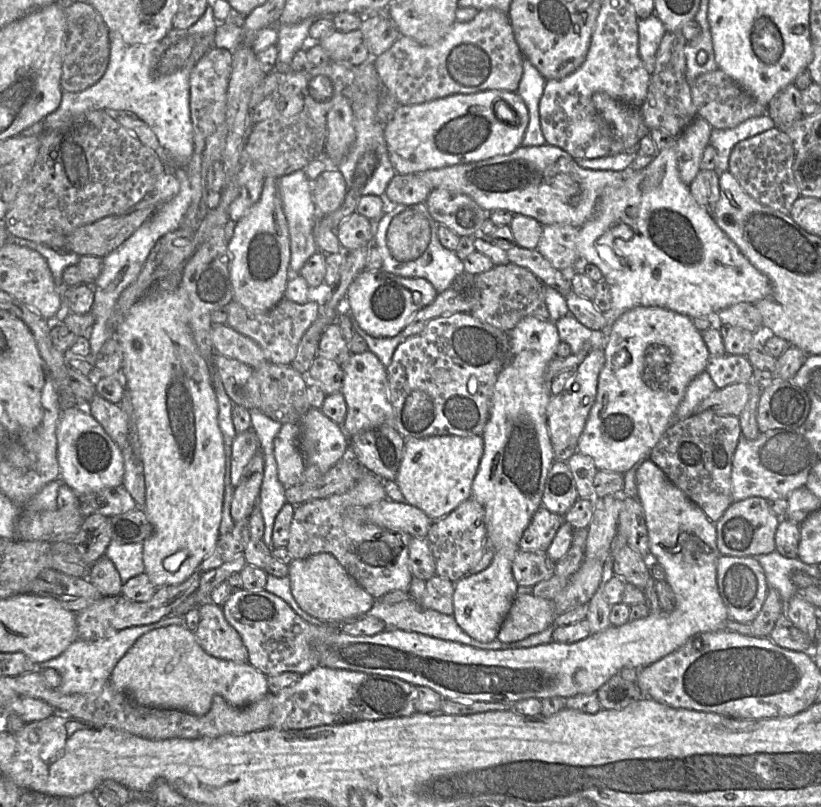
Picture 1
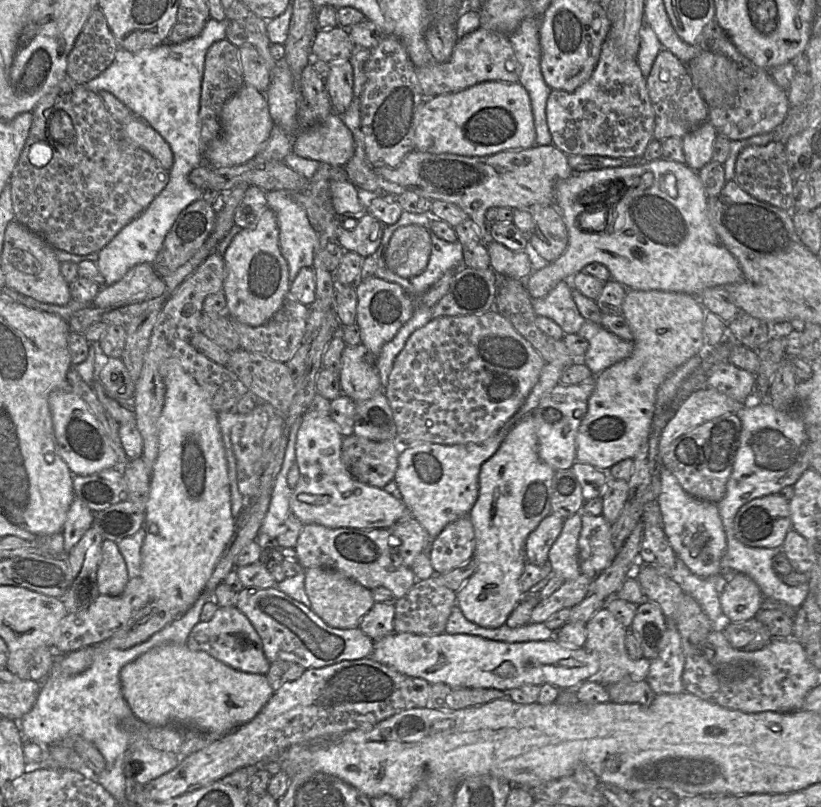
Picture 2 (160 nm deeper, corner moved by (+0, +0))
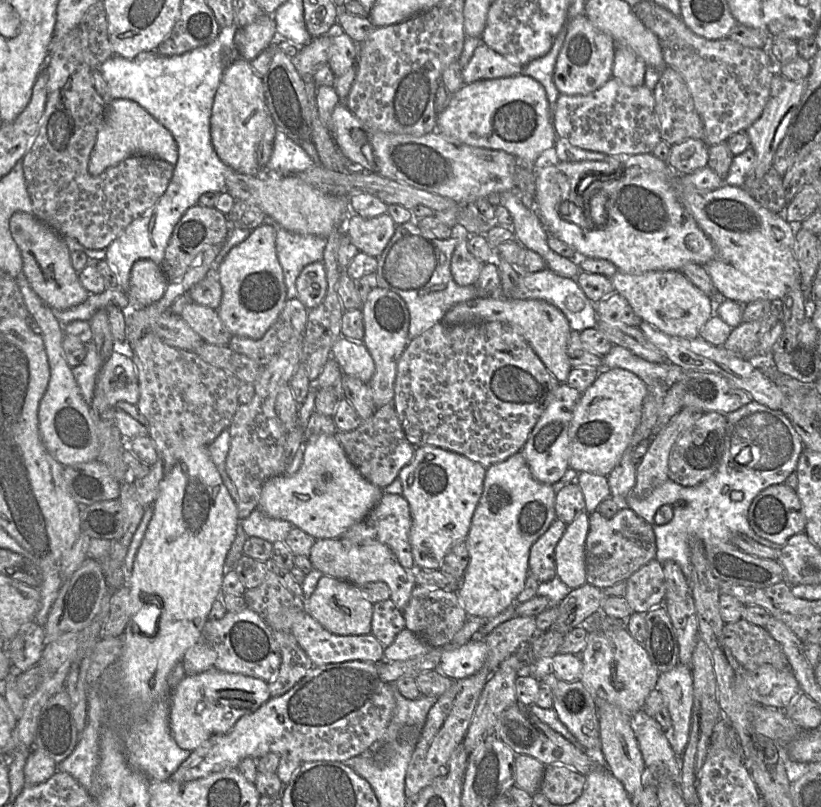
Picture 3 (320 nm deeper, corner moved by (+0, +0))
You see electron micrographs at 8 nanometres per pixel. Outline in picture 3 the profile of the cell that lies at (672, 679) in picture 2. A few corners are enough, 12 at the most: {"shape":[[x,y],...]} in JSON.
{"shape":[[678,663],[660,673],[672,722],[666,737],[680,757],[691,729],[693,680]]}

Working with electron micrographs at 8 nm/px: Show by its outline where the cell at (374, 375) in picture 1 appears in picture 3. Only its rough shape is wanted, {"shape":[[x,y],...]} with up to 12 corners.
{"shape":[[340,337],[331,356],[345,375],[368,384],[374,361],[363,341]]}

